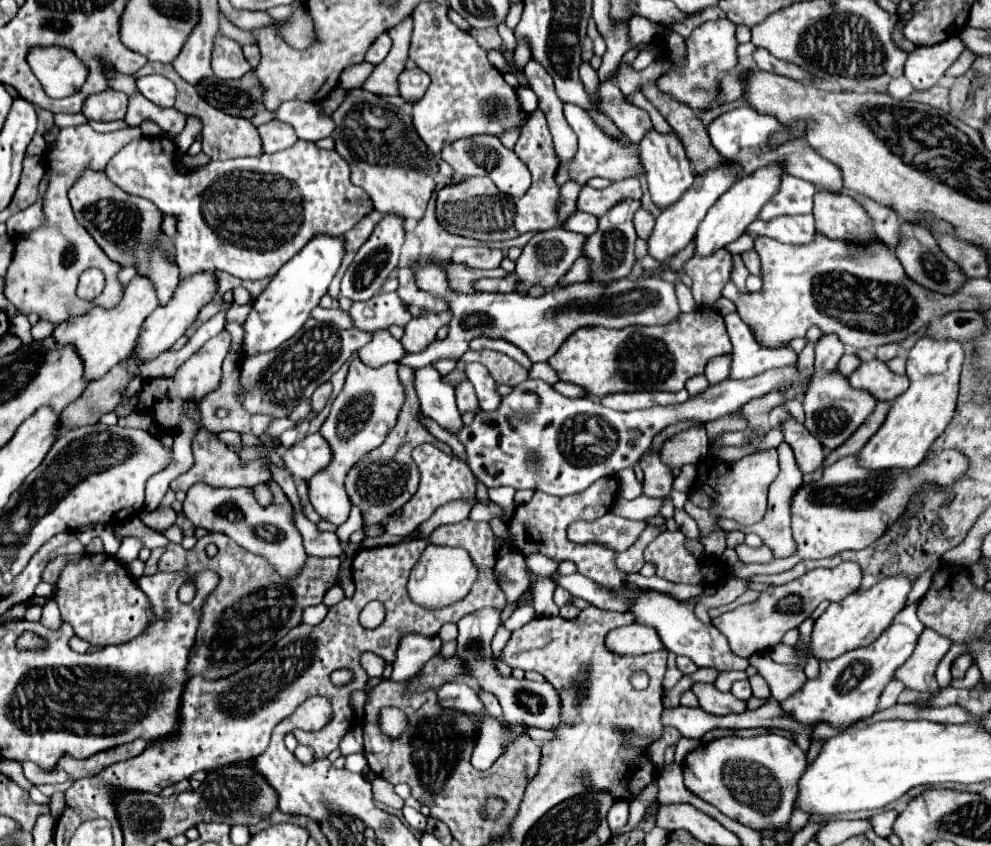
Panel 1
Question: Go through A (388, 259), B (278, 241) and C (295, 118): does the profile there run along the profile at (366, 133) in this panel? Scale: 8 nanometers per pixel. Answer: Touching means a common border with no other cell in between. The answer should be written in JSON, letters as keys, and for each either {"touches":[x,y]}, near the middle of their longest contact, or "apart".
{"A":{"touches":[394,214]},"B":{"touches":[351,179]},"C":{"touches":[334,124]}}

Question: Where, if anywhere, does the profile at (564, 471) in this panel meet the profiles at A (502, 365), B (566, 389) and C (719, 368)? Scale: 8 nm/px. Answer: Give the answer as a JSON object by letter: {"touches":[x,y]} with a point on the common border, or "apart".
{"A":{"touches":[520,382]},"B":{"touches":[566,395]},"C":{"touches":[718,382]}}

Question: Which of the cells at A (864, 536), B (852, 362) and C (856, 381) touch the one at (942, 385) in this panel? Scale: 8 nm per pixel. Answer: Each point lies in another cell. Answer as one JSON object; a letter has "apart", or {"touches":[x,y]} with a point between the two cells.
{"A":{"touches":[889,469]},"B":"apart","C":{"touches":[904,390]}}

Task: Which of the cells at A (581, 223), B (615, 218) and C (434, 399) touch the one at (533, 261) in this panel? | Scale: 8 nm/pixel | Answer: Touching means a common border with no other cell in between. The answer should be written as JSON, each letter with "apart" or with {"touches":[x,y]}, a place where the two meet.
{"A":{"touches":[574,231]},"B":{"touches":[584,246]},"C":"apart"}

